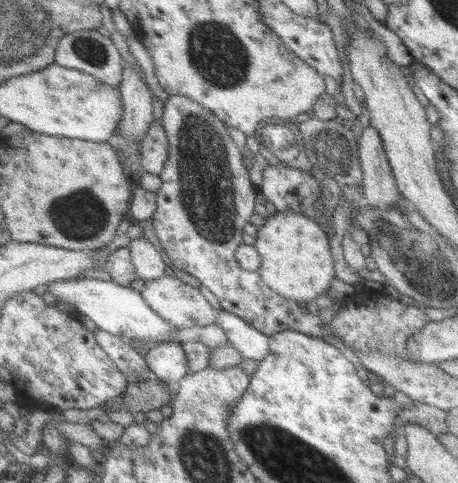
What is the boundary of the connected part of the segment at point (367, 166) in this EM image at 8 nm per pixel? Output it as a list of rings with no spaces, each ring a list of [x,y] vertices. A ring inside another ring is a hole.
[[[363,127],[357,141],[358,165],[362,174],[359,188],[365,207],[386,209],[391,205],[401,205],[388,160],[383,152],[382,140],[377,131]]]

